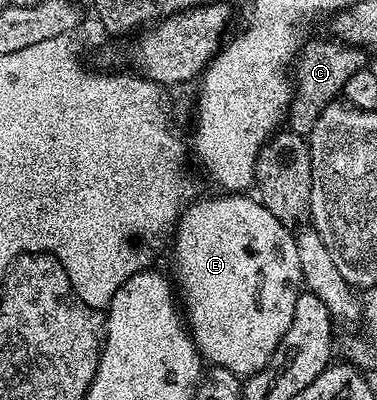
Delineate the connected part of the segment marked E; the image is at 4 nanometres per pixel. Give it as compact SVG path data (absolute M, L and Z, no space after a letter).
M248 194L216 195L220 196L208 196L205 200L200 200L197 204L190 205L189 208L187 205L186 210L180 213L180 219L174 229L174 239L170 244L170 252L172 248L172 264L176 267L174 284L178 289L179 299L182 301L182 312L186 317L188 330L192 334L192 343L196 345L201 357L209 365L225 368L233 372L235 376L247 378L258 370L262 370L266 366L266 362L270 362L278 342L282 342L286 330L290 330L296 303L302 291L302 266L299 265L298 246L296 245L293 229L287 224L278 222L278 218L274 218L274 214L270 214L270 210L266 210L266 206L261 204L259 199L252 197L251 200Z

